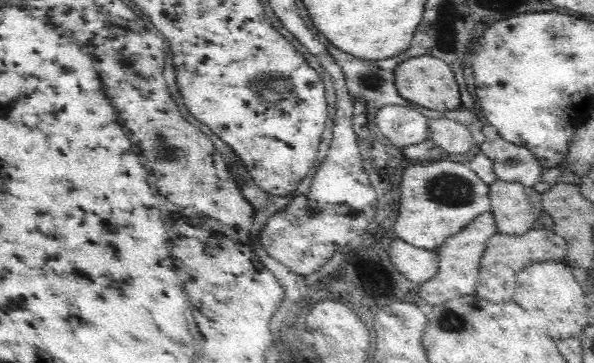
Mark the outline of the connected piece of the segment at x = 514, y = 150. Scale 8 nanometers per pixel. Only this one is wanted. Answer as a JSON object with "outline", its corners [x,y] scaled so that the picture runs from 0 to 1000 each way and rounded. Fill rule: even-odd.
{"outline":[[[842,377],[808,394],[806,402],[810,421],[827,438],[838,496],[869,501],[894,518],[909,499],[912,457],[887,405]]]}

